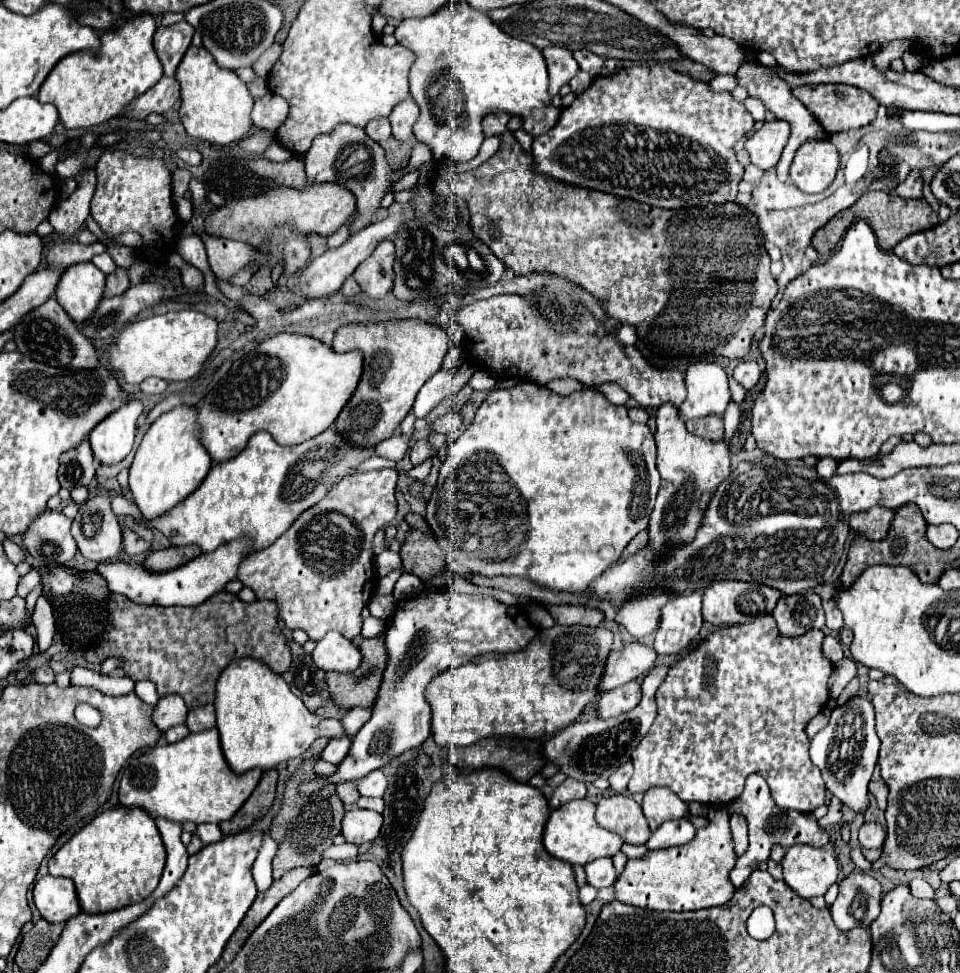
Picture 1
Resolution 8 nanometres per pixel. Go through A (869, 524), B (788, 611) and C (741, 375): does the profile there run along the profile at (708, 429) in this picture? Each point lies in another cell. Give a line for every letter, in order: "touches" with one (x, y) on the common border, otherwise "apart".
A: apart
B: apart
C: apart

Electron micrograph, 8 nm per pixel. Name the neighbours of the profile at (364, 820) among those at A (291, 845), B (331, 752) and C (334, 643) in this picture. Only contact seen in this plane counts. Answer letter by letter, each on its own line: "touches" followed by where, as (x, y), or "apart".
A: touches (341, 822)
B: apart
C: apart

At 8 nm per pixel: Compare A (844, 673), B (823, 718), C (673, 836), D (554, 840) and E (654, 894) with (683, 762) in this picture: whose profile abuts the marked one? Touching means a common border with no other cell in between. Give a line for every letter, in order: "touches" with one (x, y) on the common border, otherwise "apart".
A: touches (828, 681)
B: touches (810, 721)
C: apart
D: apart
E: touches (716, 805)

